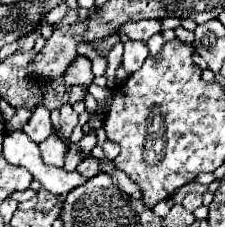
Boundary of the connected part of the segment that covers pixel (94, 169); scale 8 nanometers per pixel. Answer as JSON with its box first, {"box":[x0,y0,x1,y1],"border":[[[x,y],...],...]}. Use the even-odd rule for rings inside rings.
{"box":[76,157,98,177],"border":[[[94,157],[84,159],[84,161],[80,161],[80,165],[76,167],[76,171],[78,171],[80,175],[84,175],[84,177],[94,177],[94,175],[98,173],[98,161],[96,161]]]}

